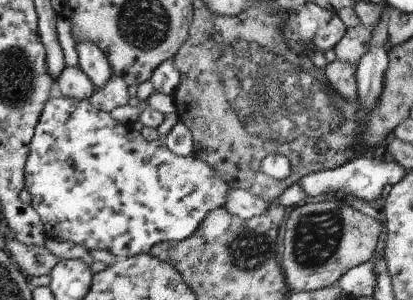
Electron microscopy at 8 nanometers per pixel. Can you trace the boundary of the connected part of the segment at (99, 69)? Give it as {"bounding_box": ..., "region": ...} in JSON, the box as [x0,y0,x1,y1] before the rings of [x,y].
{"bounding_box":[75,41,112,90],"region":[[[87,41],[76,43],[75,51],[77,54],[76,65],[90,79],[95,90],[104,86],[112,74],[105,54],[95,44]]]}

